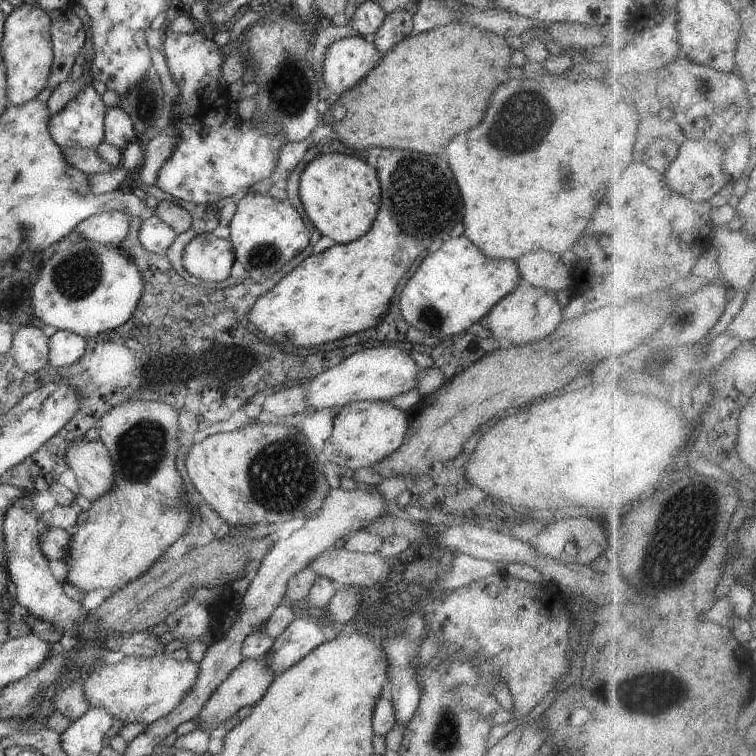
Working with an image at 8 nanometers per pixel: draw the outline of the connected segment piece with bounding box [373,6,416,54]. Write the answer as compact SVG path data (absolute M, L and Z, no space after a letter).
M412 6L412 8L406 8L406 10L396 10L396 12L387 14L382 26L375 33L373 42L380 53L386 53L392 46L412 35L415 13L416 6Z

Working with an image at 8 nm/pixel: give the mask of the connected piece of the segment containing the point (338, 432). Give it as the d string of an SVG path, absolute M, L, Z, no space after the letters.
M388 401L352 402L340 409L340 414L334 417L334 431L325 442L322 457L326 463L354 471L361 468L373 469L402 446L408 426L408 415Z

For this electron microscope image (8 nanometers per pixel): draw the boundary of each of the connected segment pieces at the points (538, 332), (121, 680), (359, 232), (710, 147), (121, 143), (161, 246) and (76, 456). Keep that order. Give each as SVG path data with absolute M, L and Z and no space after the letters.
M522 282L505 298L502 298L486 316L486 328L493 336L506 338L511 345L526 345L542 340L557 330L563 321L562 308L557 300L557 292L530 286Z
M158 652L152 657L125 657L116 664L94 670L84 678L83 695L89 706L104 708L112 718L126 725L139 723L150 725L167 716L190 694L200 674L200 666L191 659L175 660L172 656Z
M340 149L316 156L306 164L299 179L299 198L304 205L308 220L319 230L320 235L330 238L335 244L349 244L370 231L375 222L376 214L380 210L380 196L381 186L377 171L364 160L360 160L356 156L348 156Z
M702 138L701 140L687 139L681 145L681 153L677 161L673 163L666 175L670 187L679 194L684 194L690 200L698 202L698 204L710 202L710 199L716 196L726 184L733 183L726 176L726 156L727 149L722 148L718 142L714 142L710 138Z
M120 106L108 108L104 118L105 136L104 141L120 151L132 142L132 138L137 136L130 116L126 114Z
M154 214L143 218L142 225L138 232L138 238L142 246L144 246L146 250L156 254L166 251L177 236L176 232L174 232L170 226L164 224L164 222Z
M100 441L74 442L66 450L66 465L78 481L83 497L90 502L114 488L114 464L110 450Z

